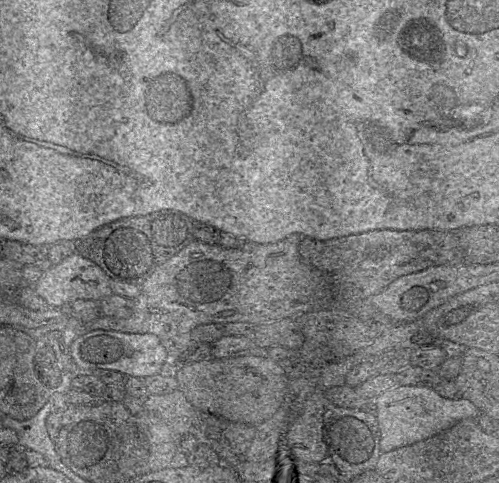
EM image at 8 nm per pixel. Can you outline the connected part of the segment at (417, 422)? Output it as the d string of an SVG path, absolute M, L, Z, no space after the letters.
M397 386L375 398L374 402L381 432L381 454L430 438L463 419L476 419L480 412L468 399L444 398L427 386Z

